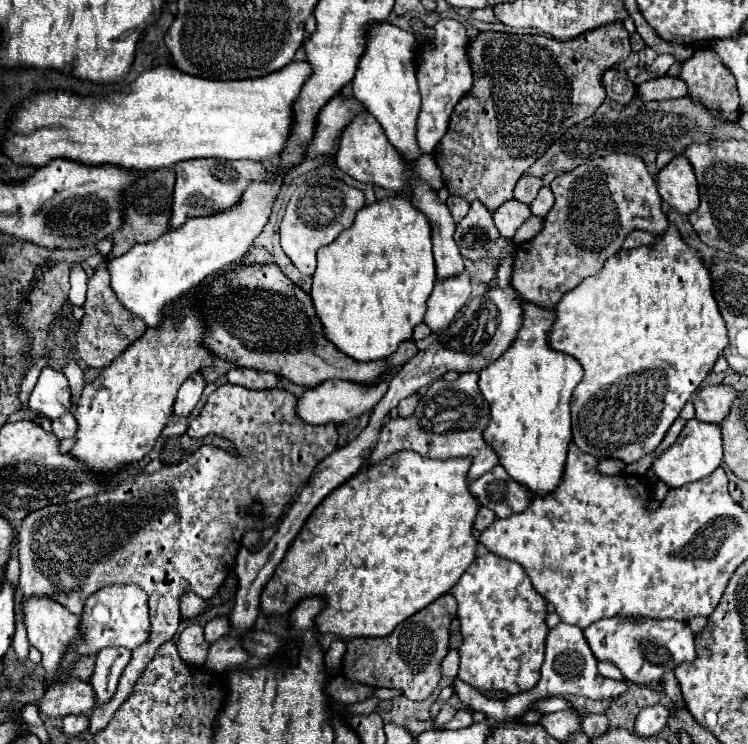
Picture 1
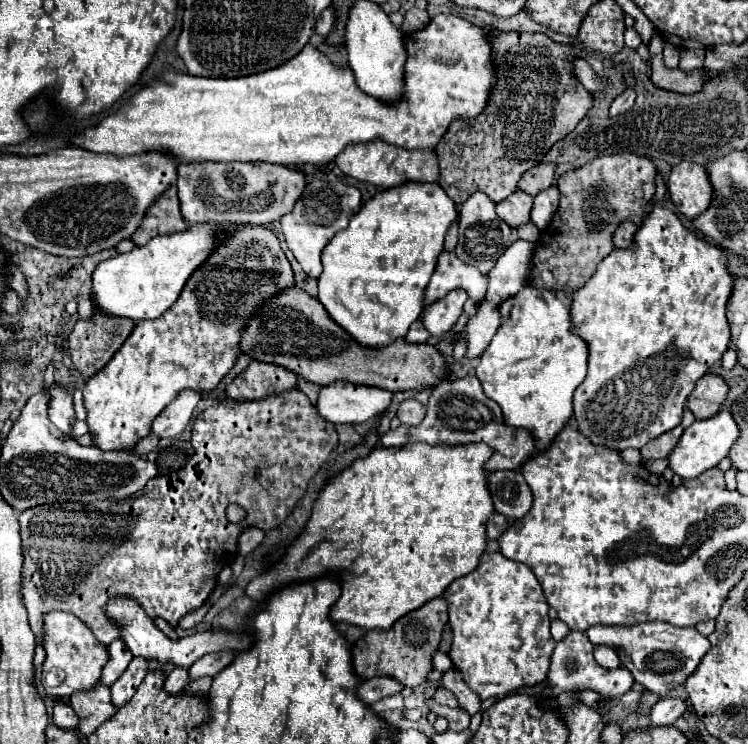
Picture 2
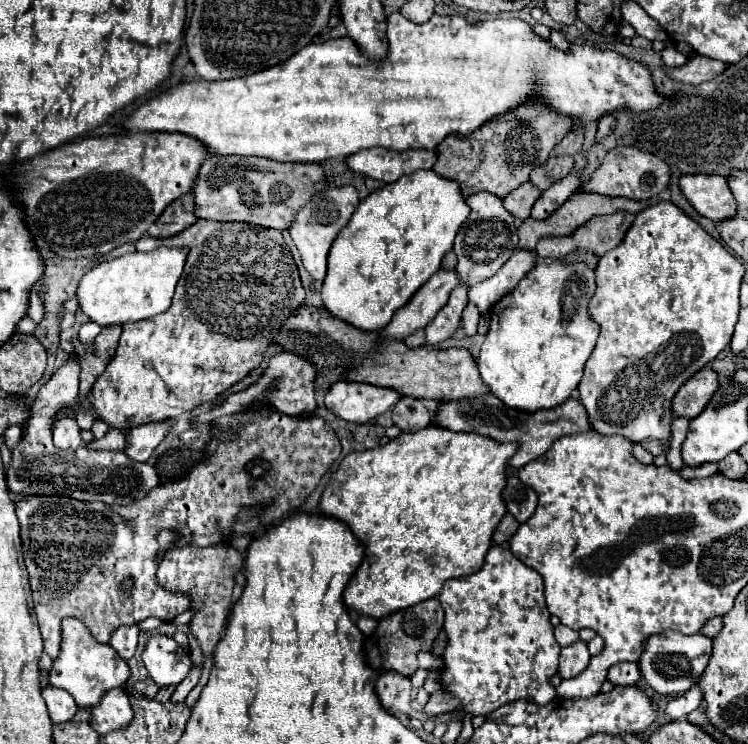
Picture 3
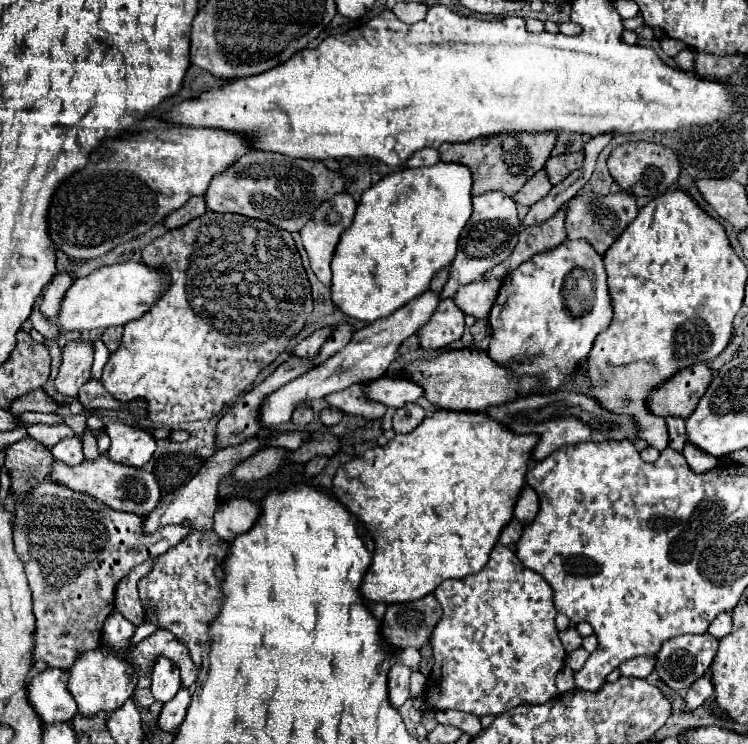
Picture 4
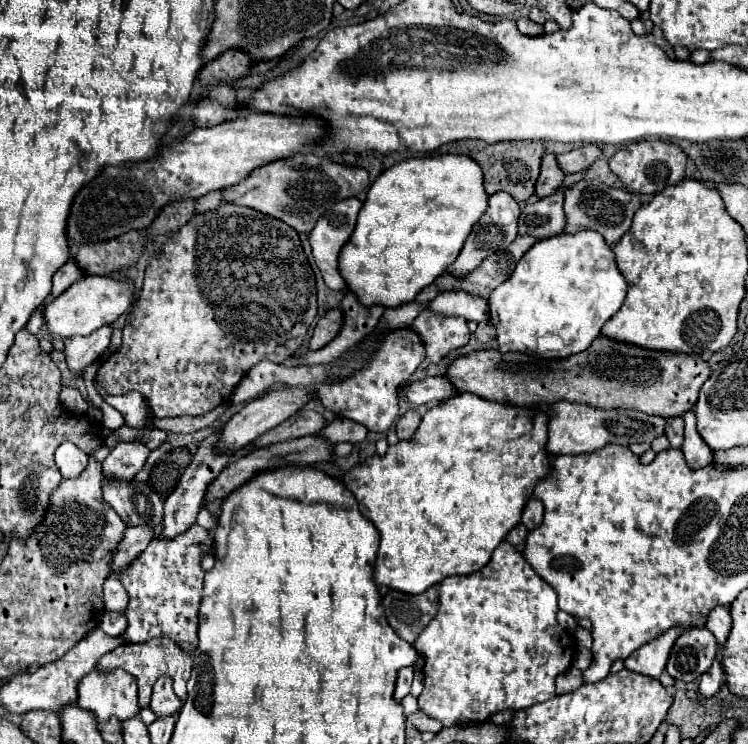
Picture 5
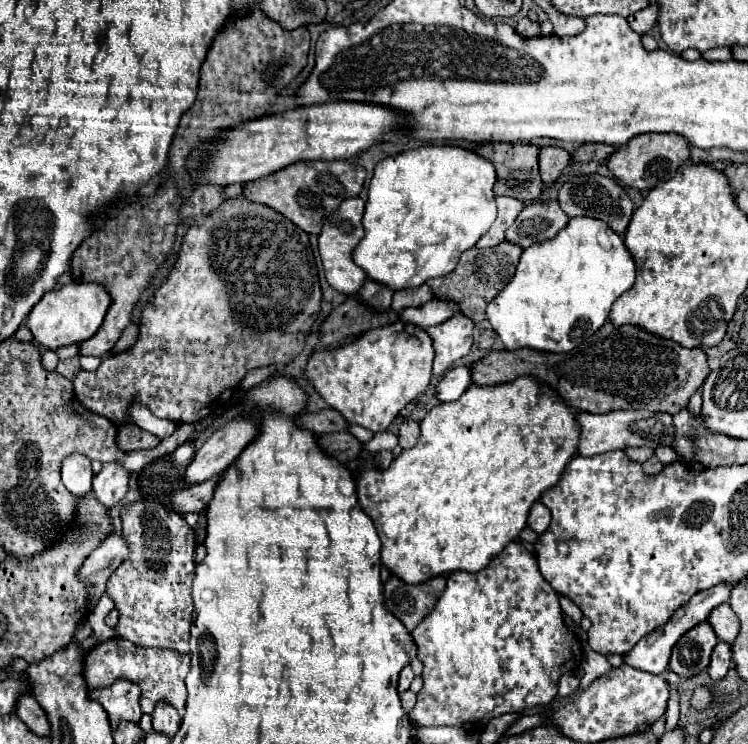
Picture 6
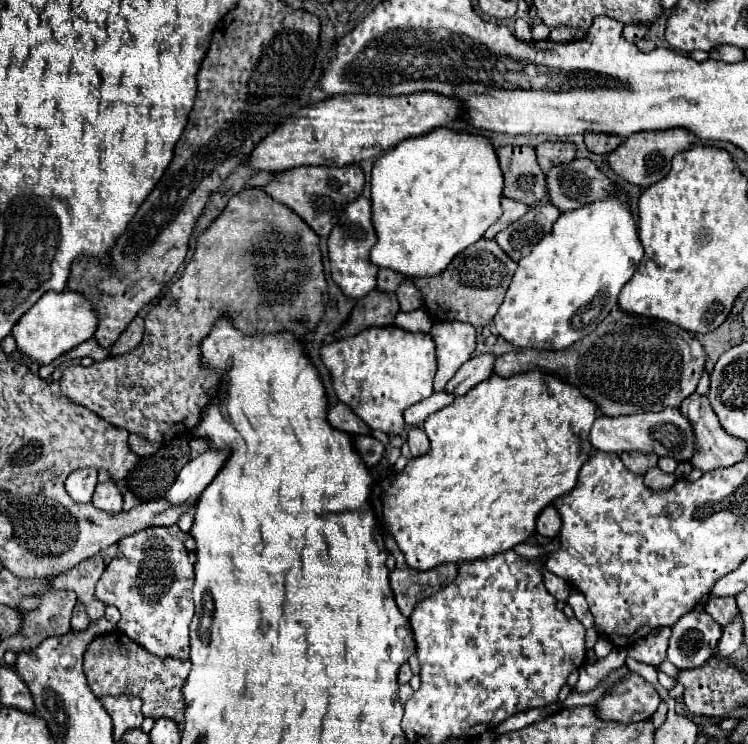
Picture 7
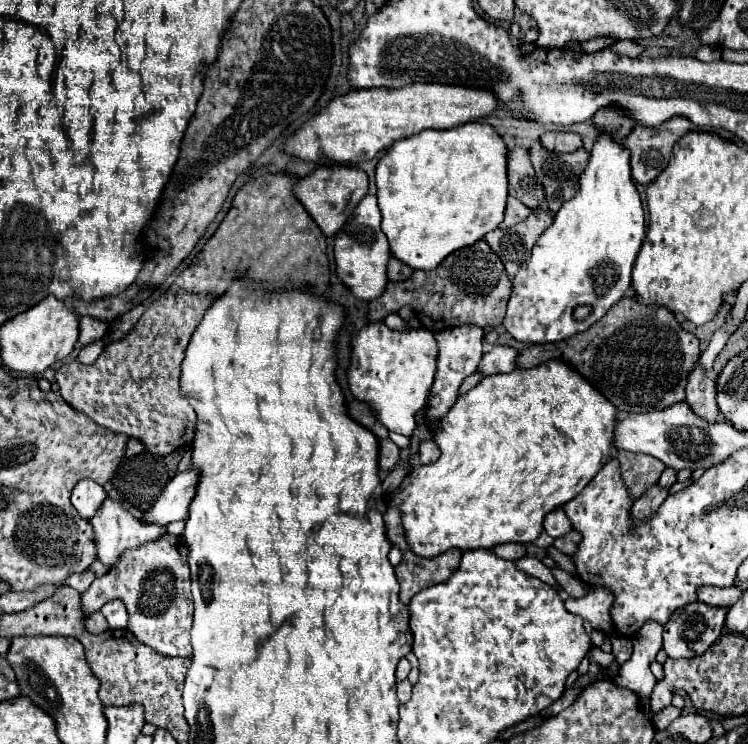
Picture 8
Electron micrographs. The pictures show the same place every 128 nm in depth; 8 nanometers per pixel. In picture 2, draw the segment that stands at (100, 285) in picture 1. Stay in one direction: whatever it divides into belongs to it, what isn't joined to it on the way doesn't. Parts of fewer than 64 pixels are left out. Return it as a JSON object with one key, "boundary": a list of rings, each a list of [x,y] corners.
{"boundary":[[[94,312],[92,320],[76,322],[68,338],[74,368],[80,370],[84,376],[94,376],[124,344],[132,326],[132,320],[98,316],[98,312]]]}

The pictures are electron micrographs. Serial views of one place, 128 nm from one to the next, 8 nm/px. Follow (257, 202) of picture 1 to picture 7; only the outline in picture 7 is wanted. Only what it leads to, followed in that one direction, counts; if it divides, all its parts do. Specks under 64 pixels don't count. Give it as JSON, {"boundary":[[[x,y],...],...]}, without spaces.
{"boundary":[[[46,292],[12,328],[12,336],[16,340],[16,350],[28,360],[46,366],[56,358],[68,354],[72,348],[82,344],[84,340],[94,336],[96,330],[96,314],[90,304],[76,292]]]}

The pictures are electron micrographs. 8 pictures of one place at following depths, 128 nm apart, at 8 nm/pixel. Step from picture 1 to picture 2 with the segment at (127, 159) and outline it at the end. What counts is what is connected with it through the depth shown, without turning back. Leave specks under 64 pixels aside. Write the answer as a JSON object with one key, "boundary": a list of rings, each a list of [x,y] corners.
{"boundary":[[[440,14],[436,18],[430,20],[430,24],[424,30],[412,32],[408,36],[404,36],[404,48],[406,48],[406,64],[404,64],[404,90],[400,100],[394,102],[386,102],[386,100],[378,100],[374,96],[368,96],[366,92],[362,92],[356,84],[354,72],[348,66],[336,66],[332,64],[332,60],[320,52],[318,48],[314,48],[312,44],[306,44],[306,48],[302,48],[302,52],[294,58],[290,58],[286,64],[282,64],[280,68],[272,68],[260,74],[252,74],[252,76],[244,76],[244,78],[198,78],[198,76],[190,76],[190,74],[170,74],[168,78],[162,80],[154,80],[148,86],[144,86],[140,92],[136,92],[128,102],[122,104],[122,108],[106,118],[102,118],[102,122],[98,122],[98,126],[92,126],[80,134],[76,134],[72,138],[72,144],[82,146],[86,150],[92,152],[110,152],[110,154],[118,154],[118,156],[126,156],[126,154],[138,154],[138,152],[146,152],[146,150],[164,150],[172,156],[176,156],[180,162],[202,162],[202,160],[212,160],[212,162],[270,162],[270,164],[284,164],[284,166],[292,166],[292,164],[328,164],[332,162],[346,146],[350,144],[360,144],[360,142],[370,142],[370,140],[384,140],[388,144],[400,146],[400,148],[424,148],[424,150],[432,150],[436,148],[438,140],[446,134],[448,126],[454,120],[472,120],[476,118],[488,104],[488,98],[496,86],[498,74],[496,74],[496,66],[494,66],[494,54],[492,54],[492,46],[490,46],[490,34],[486,34],[480,26],[458,18],[454,14]]]}

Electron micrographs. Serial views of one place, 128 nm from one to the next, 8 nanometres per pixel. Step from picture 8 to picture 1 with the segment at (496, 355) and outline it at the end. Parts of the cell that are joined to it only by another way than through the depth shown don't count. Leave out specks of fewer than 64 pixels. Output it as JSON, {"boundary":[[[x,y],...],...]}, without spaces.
{"boundary":[[[326,380],[326,384],[318,384],[304,392],[304,396],[298,402],[298,416],[302,416],[310,424],[328,424],[328,422],[342,424],[362,414],[368,414],[382,400],[386,390],[388,382],[364,386],[364,384],[350,384],[346,380]]]}

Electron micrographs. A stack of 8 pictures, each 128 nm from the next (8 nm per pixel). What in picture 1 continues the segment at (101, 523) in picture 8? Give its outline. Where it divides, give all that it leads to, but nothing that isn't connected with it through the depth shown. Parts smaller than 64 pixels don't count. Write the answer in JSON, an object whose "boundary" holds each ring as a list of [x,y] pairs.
{"boundary":[[[194,374],[190,376],[190,380],[186,380],[180,390],[178,390],[178,396],[176,396],[176,402],[174,402],[174,408],[172,408],[172,416],[170,416],[170,422],[176,422],[180,418],[188,418],[194,410],[194,406],[198,404],[200,396],[202,396],[202,390],[204,390],[206,382],[200,374]]]}

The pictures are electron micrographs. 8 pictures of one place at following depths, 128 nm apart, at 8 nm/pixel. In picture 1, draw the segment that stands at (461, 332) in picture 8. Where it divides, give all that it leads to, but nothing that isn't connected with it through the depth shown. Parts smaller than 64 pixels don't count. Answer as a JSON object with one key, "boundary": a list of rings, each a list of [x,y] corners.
{"boundary":[[[464,272],[454,280],[444,280],[442,284],[434,284],[434,290],[428,298],[428,310],[424,316],[424,324],[432,332],[446,330],[454,316],[462,310],[470,296],[470,276]]]}

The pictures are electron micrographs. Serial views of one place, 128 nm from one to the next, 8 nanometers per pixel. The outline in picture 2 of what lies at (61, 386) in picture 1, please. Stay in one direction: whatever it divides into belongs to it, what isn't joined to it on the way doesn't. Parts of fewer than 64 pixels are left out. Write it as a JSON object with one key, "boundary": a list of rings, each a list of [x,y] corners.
{"boundary":[[[50,386],[46,388],[50,394],[50,420],[52,424],[64,434],[70,436],[72,426],[76,422],[74,408],[72,408],[72,394],[60,386]]]}

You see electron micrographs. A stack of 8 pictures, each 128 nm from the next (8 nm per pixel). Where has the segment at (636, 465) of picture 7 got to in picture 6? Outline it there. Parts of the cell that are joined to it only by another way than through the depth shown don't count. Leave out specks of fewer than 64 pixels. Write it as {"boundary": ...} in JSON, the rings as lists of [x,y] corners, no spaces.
{"boundary":[[[628,448],[626,454],[628,454],[628,458],[630,458],[632,462],[642,464],[642,462],[646,462],[648,458],[654,456],[654,450],[650,450],[650,448]]]}

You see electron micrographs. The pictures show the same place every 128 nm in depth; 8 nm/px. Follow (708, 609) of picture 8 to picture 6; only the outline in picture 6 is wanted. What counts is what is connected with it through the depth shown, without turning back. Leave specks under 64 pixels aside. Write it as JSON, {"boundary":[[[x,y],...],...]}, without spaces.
{"boundary":[[[700,622],[690,628],[672,648],[670,670],[682,678],[692,678],[710,664],[710,654],[718,644],[714,628],[708,622]]]}

